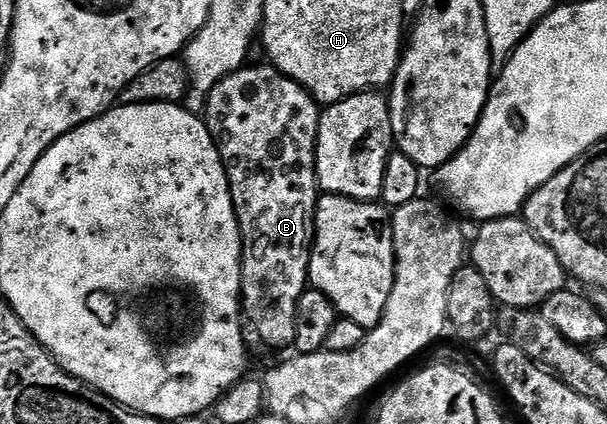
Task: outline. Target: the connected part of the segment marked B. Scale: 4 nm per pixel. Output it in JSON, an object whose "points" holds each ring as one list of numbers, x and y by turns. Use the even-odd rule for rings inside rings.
{"points":[[271,64,265,66,246,65,228,74,215,88,211,88,211,96,205,105,205,127,211,132,215,144,221,153,221,159,227,172,229,191,233,197,233,207,237,213,237,223,241,229,241,308,246,323,253,325,253,330,269,346,277,350,289,350,295,340,295,312,299,304,299,296,310,285,309,254,313,250,313,221,317,215,319,187,317,185,317,133,322,107,306,92,298,82,291,80,286,74,278,72]]}

